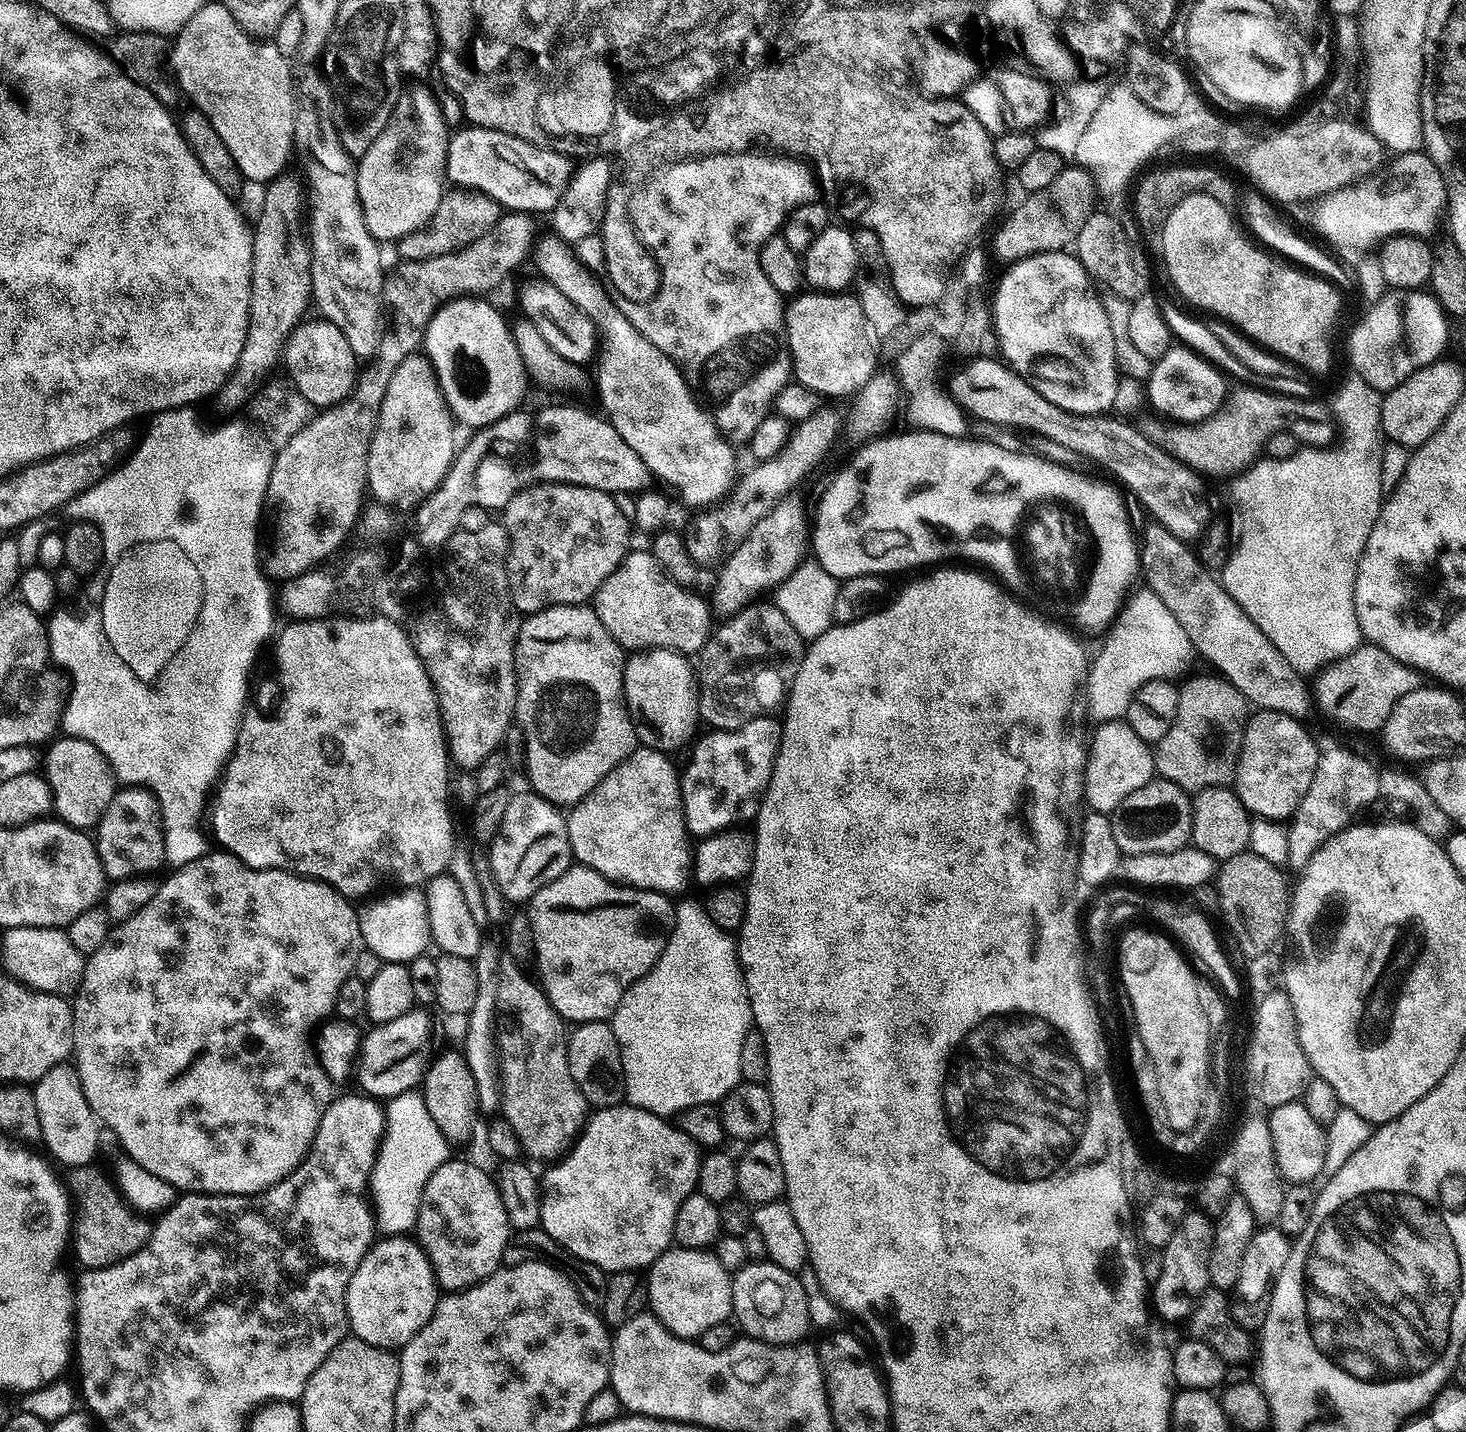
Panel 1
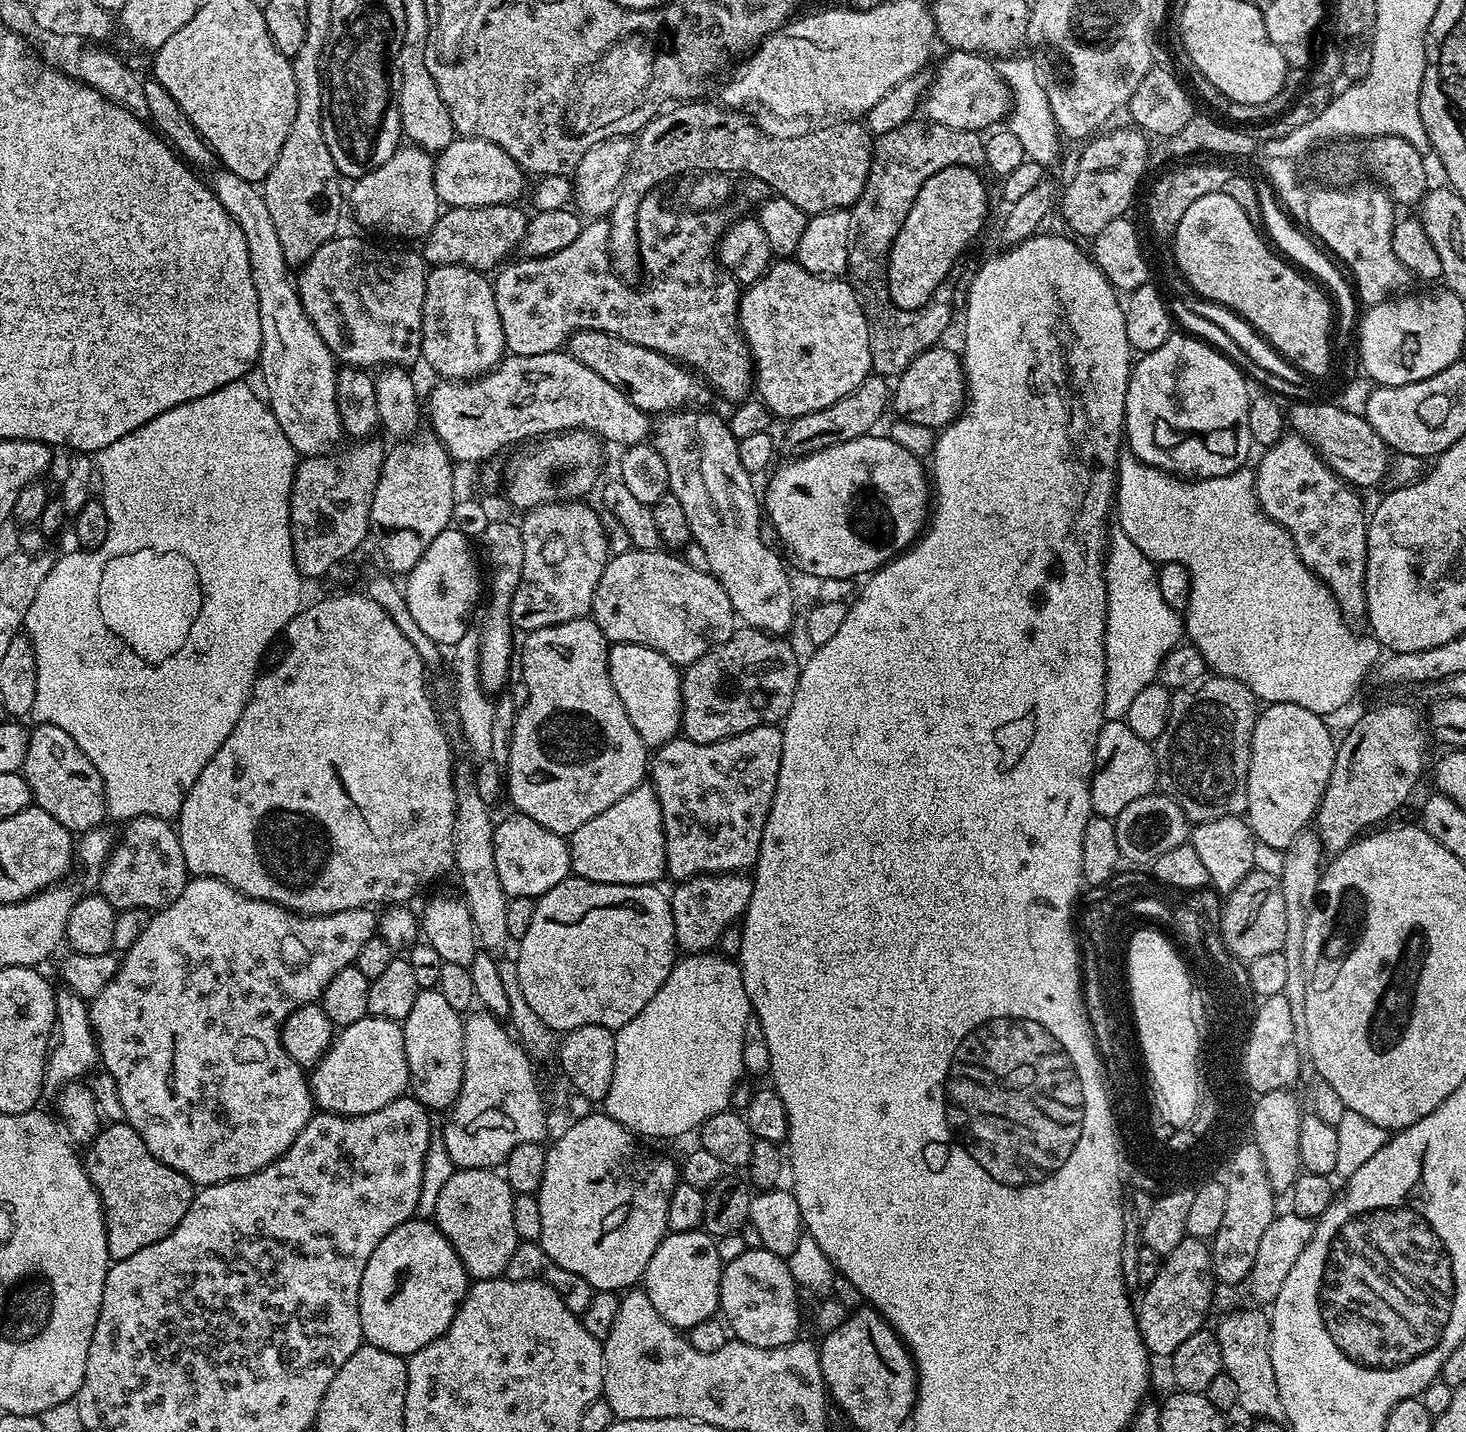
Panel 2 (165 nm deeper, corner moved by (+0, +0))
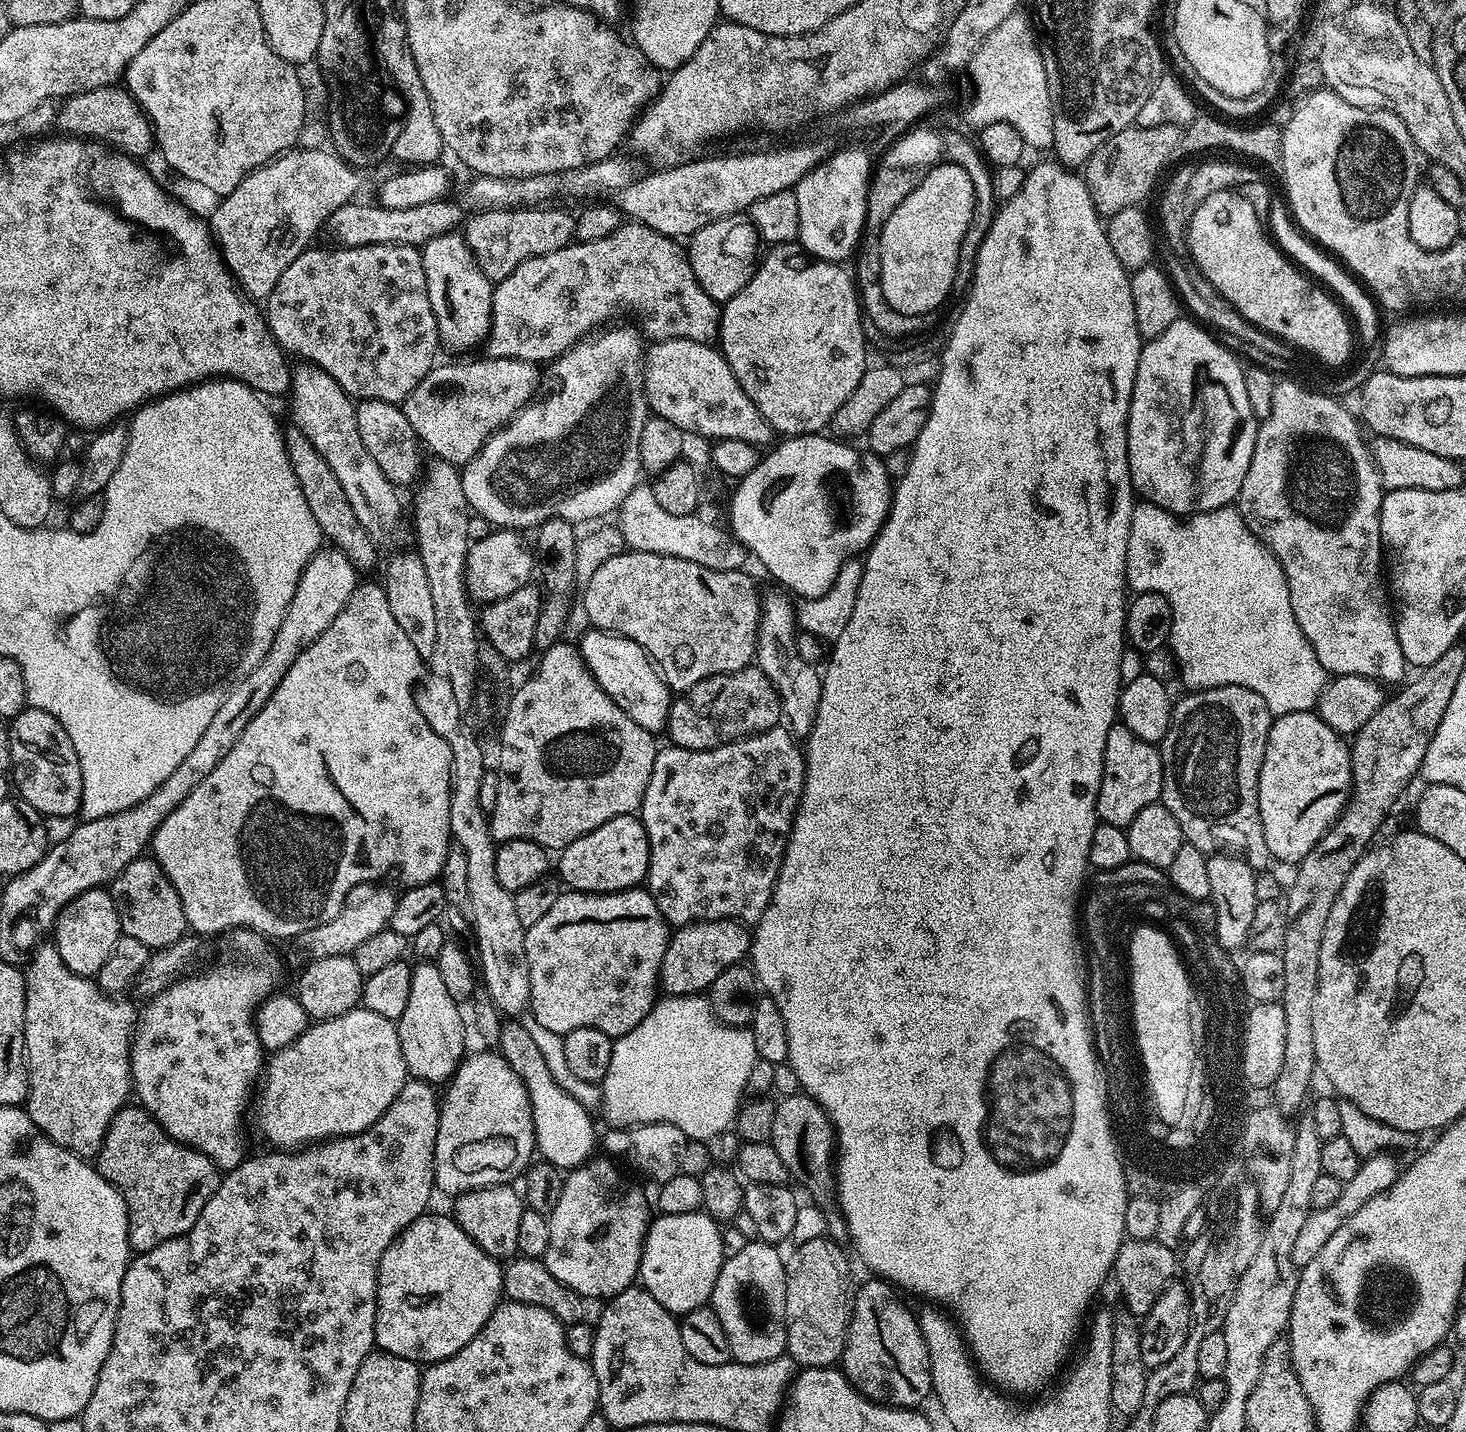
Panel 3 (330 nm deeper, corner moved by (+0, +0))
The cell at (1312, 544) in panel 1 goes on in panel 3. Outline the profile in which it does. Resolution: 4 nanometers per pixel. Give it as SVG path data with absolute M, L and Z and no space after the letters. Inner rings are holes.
M1147 502L1137 503L1133 507L1130 518L1130 538L1126 546L1126 578L1128 579L1127 587L1133 593L1157 592L1169 600L1172 607L1172 625L1169 630L1167 647L1175 656L1175 663L1178 665L1178 679L1180 678L1181 682L1185 684L1185 689L1246 686L1246 690L1254 690L1254 694L1258 694L1266 701L1266 706L1272 712L1273 717L1295 712L1310 712L1317 707L1317 700L1330 680L1329 673L1325 672L1322 662L1318 660L1314 646L1310 646L1306 634L1302 634L1302 630L1294 618L1294 610L1290 606L1290 586L1286 582L1286 574L1282 570L1278 558L1248 529L1239 507L1229 506L1183 517L1176 516L1164 508Z

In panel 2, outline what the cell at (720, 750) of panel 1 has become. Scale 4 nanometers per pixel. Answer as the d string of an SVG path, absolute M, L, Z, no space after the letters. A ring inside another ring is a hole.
M763 724L713 744L695 744L687 738L677 738L655 749L650 760L650 780L657 798L660 799L664 819L664 867L667 875L673 876L673 881L722 872L743 873L745 870L755 869L762 830L772 809L774 790L778 786L783 737L783 731L779 727Z

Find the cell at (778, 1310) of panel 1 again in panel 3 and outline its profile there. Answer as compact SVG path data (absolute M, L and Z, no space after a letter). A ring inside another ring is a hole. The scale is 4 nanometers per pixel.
M757 1238L725 1259L722 1270L718 1274L718 1282L714 1282L710 1307L718 1314L718 1322L722 1322L722 1330L726 1330L726 1338L730 1338L732 1359L735 1363L761 1364L785 1355L786 1270L785 1257L780 1251L777 1245L765 1244L763 1240Z

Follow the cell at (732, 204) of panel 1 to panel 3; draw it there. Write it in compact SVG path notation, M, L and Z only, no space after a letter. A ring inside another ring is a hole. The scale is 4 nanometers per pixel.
M624 222L614 234L606 238L598 238L598 242L586 242L581 244L573 242L567 244L562 250L554 250L550 254L542 254L538 258L530 258L514 270L502 281L499 281L492 290L492 331L486 341L487 355L489 357L497 356L498 358L512 358L514 360L530 360L541 362L555 362L567 348L572 348L578 341L583 340L585 336L595 333L601 326L607 325L620 311L625 308L628 312L636 312L640 319L639 327L642 329L645 337L657 340L673 340L674 338L686 338L690 342L702 342L703 344L712 344L720 335L720 308L717 301L714 301L698 286L698 280L694 278L694 272L688 262L688 254L685 245L679 239L664 236L660 232L650 230L650 226L637 224L635 222Z

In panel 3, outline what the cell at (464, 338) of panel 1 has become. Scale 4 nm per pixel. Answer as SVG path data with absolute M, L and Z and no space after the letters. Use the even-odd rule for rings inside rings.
M459 231L447 232L430 238L420 253L422 270L426 270L426 286L430 294L430 306L438 322L438 334L445 349L464 352L487 341L492 331L493 281L482 274L470 246Z

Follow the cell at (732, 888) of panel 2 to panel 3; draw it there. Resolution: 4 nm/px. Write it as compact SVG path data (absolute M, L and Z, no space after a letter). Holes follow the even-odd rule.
M695 920L693 924L681 924L668 938L666 958L662 958L660 967L659 991L664 996L695 996L703 993L724 970L739 965L749 955L751 947L749 929L737 920Z

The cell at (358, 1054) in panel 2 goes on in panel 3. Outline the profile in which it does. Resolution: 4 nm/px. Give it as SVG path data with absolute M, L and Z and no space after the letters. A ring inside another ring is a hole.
M362 1006L338 1018L318 1020L293 1044L267 1057L262 1069L262 1083L254 1100L256 1128L276 1150L299 1150L325 1140L353 1136L365 1132L388 1109L390 1102L398 1098L398 1090L402 1090L409 1078L398 1030L393 1021Z

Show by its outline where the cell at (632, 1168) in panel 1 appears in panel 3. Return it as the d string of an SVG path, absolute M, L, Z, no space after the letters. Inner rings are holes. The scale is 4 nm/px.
M593 1158L579 1164L565 1175L562 1186L562 1198L558 1198L558 1206L547 1213L550 1226L550 1246L546 1246L546 1254L542 1258L546 1270L562 1282L562 1286L570 1286L579 1296L589 1301L607 1302L622 1290L633 1287L640 1274L640 1259L644 1249L644 1239L648 1233L650 1200L636 1188L631 1188L620 1177L611 1159Z

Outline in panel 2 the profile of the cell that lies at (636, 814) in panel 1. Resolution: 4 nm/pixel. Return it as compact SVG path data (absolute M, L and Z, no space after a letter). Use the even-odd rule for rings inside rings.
M651 783L639 784L626 798L618 798L610 810L602 810L598 818L590 818L586 826L578 826L578 830L570 837L572 854L571 871L577 876L599 884L656 884L659 876L665 875L666 846L664 845L664 819L660 809L660 799L656 796L655 787Z

